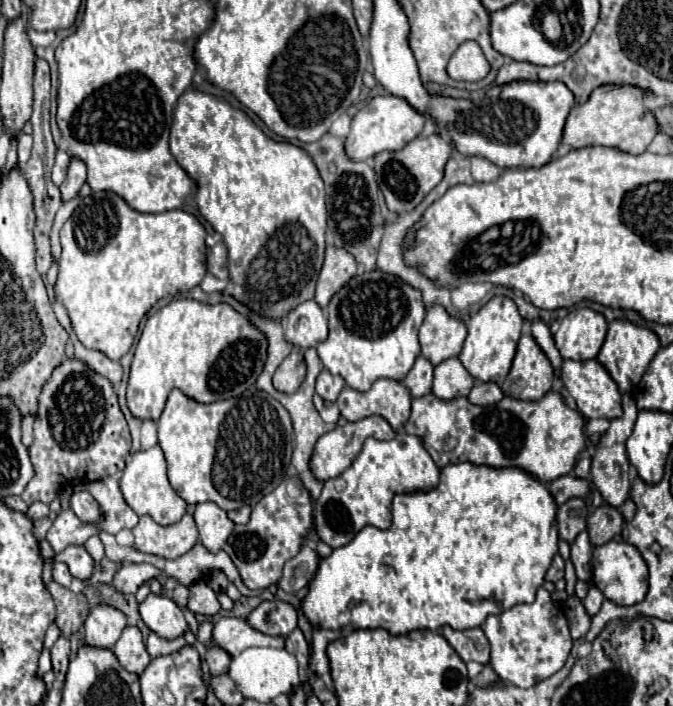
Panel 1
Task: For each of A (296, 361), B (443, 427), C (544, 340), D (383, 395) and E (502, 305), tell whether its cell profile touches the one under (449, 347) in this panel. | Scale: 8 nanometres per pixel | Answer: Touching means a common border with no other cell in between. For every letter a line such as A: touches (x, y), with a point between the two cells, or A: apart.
A: apart
B: apart
C: apart
D: apart
E: touches (464, 338)

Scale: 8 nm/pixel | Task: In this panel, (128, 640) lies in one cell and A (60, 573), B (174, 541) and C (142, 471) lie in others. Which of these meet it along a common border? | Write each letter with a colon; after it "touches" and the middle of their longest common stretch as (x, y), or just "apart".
A: apart
B: apart
C: apart

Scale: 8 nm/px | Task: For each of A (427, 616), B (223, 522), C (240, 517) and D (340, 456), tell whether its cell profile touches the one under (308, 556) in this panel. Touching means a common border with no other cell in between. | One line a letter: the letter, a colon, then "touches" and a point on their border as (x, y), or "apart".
A: touches (314, 572)
B: apart
C: apart
D: apart

